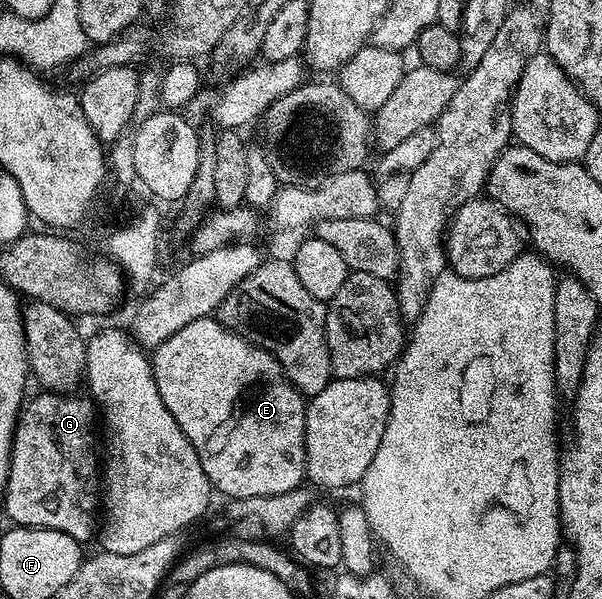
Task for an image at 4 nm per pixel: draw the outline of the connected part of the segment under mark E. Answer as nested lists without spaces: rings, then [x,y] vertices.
[[[202,316],[165,338],[149,359],[165,410],[177,418],[177,426],[197,450],[201,470],[205,470],[208,485],[216,493],[224,492],[231,500],[244,500],[285,494],[304,483],[307,400],[287,381],[273,354],[231,332],[218,319]]]

